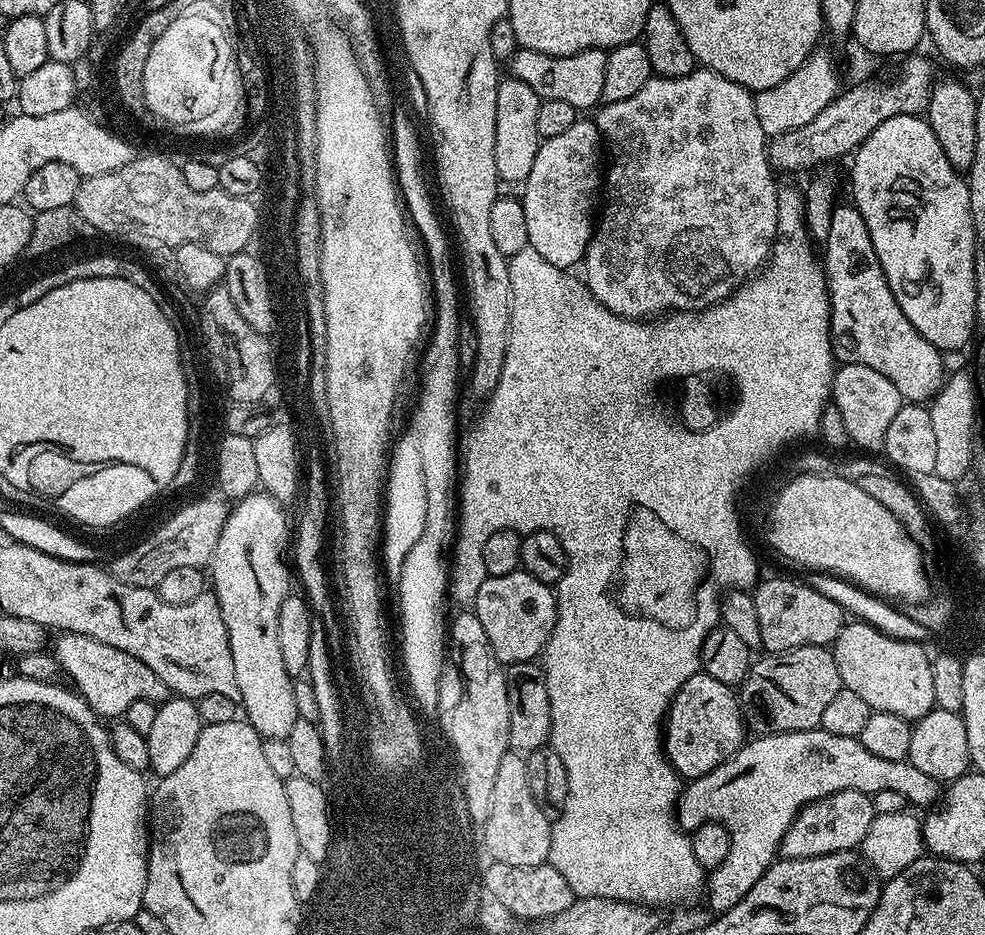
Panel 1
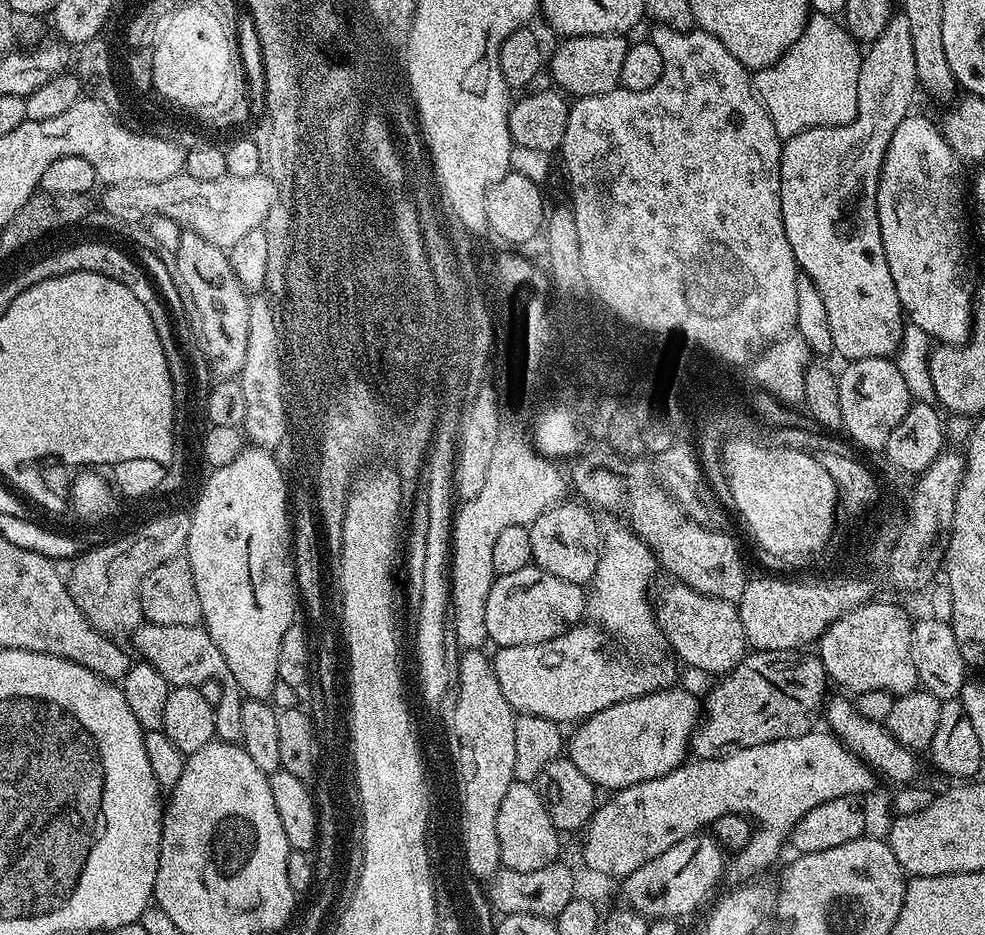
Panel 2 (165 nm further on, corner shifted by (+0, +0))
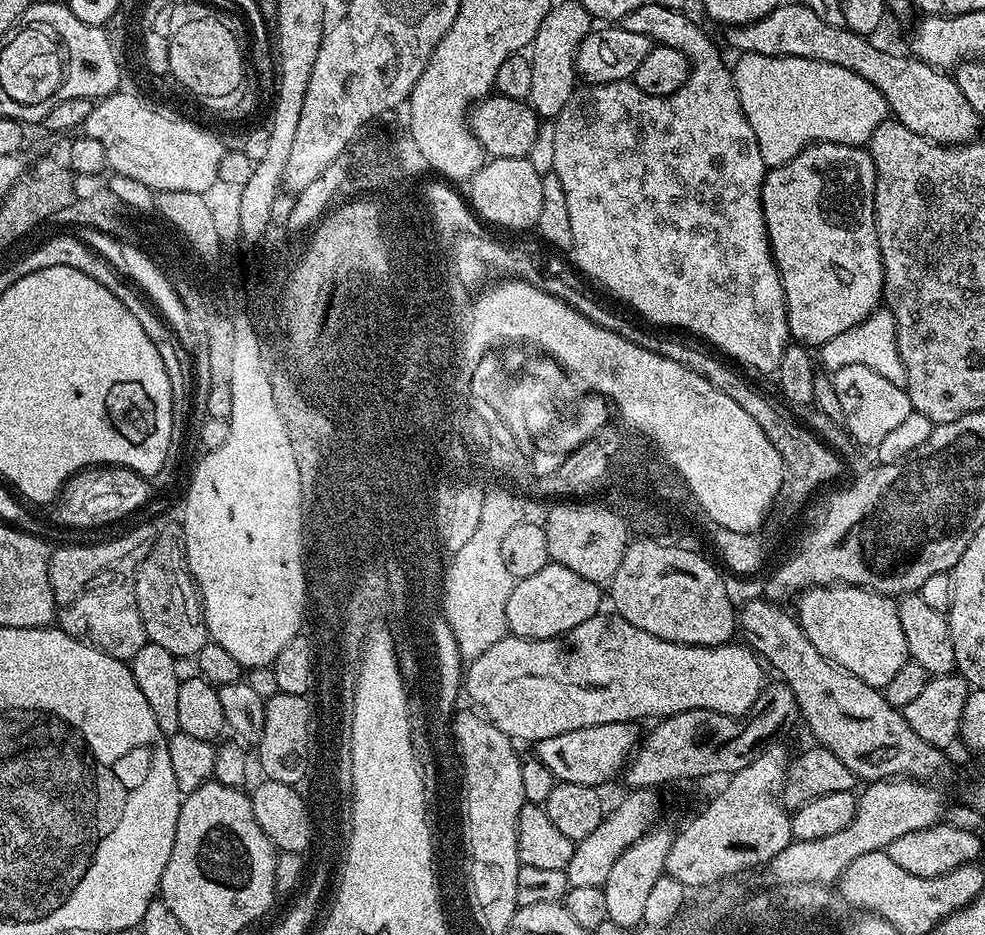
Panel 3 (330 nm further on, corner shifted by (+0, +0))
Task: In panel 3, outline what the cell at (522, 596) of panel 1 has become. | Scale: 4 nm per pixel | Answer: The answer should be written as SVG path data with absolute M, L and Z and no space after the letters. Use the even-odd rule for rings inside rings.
M550 562L542 566L538 574L530 574L530 578L513 583L510 602L506 602L509 633L527 640L549 640L563 636L601 611L600 592L601 585L574 574L574 570L566 570L566 566Z

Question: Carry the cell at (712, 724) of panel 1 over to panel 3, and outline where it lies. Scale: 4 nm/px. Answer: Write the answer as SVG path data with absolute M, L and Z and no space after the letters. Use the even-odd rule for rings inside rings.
M614 722L602 726L590 726L582 730L566 730L566 734L554 734L554 738L542 738L535 741L536 752L534 752L534 756L535 759L542 762L542 766L546 766L546 770L550 770L550 774L554 774L557 782L599 789L600 784L606 783L607 780L612 780L615 776L617 779L623 773L628 761L632 759L638 747L636 728L635 723Z

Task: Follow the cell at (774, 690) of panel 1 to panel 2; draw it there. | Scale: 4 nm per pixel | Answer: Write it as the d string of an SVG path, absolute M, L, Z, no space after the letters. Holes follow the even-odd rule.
M808 650L790 652L749 651L738 667L721 675L712 688L708 700L706 696L706 715L701 719L690 752L697 760L713 760L738 750L750 750L750 746L762 746L782 738L798 738L817 727L816 719L822 716L822 709L829 695L830 681L819 655Z

